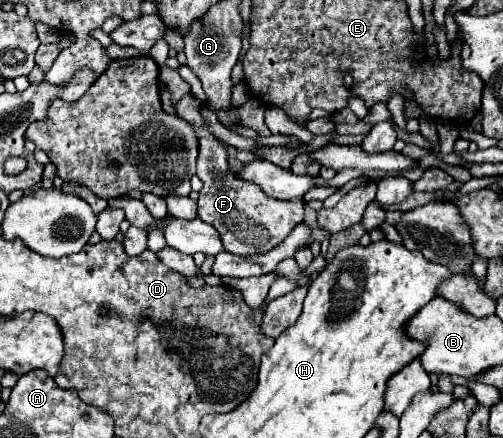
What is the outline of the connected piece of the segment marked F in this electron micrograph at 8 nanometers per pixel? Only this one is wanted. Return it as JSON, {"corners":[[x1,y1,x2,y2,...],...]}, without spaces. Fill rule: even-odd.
{"corners":[[185,94,177,104,175,112,179,118,191,124,195,136,199,140,199,158,197,158,197,176,203,180,203,188,199,192,199,218,209,222,221,234,223,246,231,254,251,256,265,254,275,248,279,242,291,234,291,230,303,220,303,200,275,200,269,198,259,186,253,182,243,182,231,172,229,156,225,146,213,136,205,118,201,116,201,100,195,94]]}

